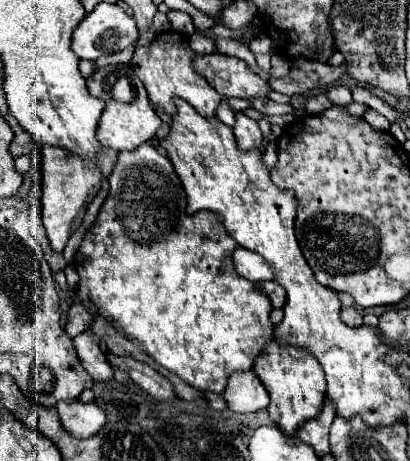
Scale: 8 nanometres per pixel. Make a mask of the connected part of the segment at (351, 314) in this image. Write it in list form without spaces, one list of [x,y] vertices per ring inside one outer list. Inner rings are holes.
[[[354,307],[342,309],[342,321],[344,321],[346,325],[350,325],[350,327],[360,327],[360,325],[362,325],[362,315],[360,315]]]

